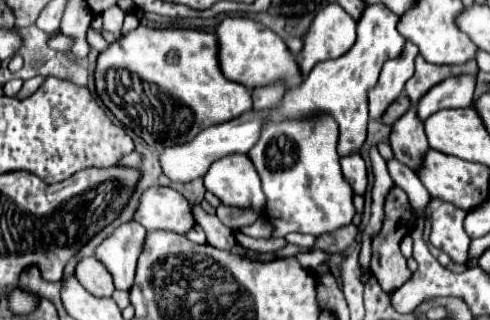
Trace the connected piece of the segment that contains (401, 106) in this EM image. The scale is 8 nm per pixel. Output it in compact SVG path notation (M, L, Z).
M401 93L401 97L399 97L397 101L393 101L393 105L385 111L385 115L381 117L381 121L393 125L393 123L395 123L399 117L403 117L411 107L413 107L413 103L409 101L409 97L407 97L405 93Z

